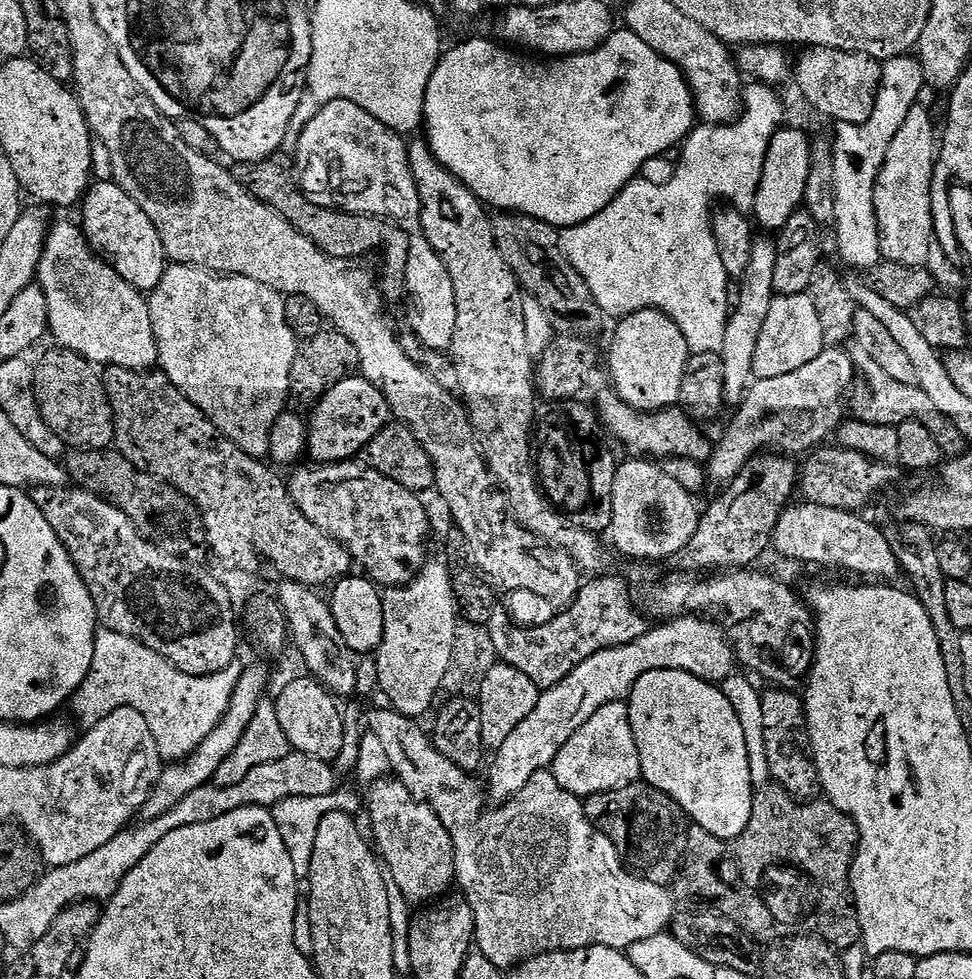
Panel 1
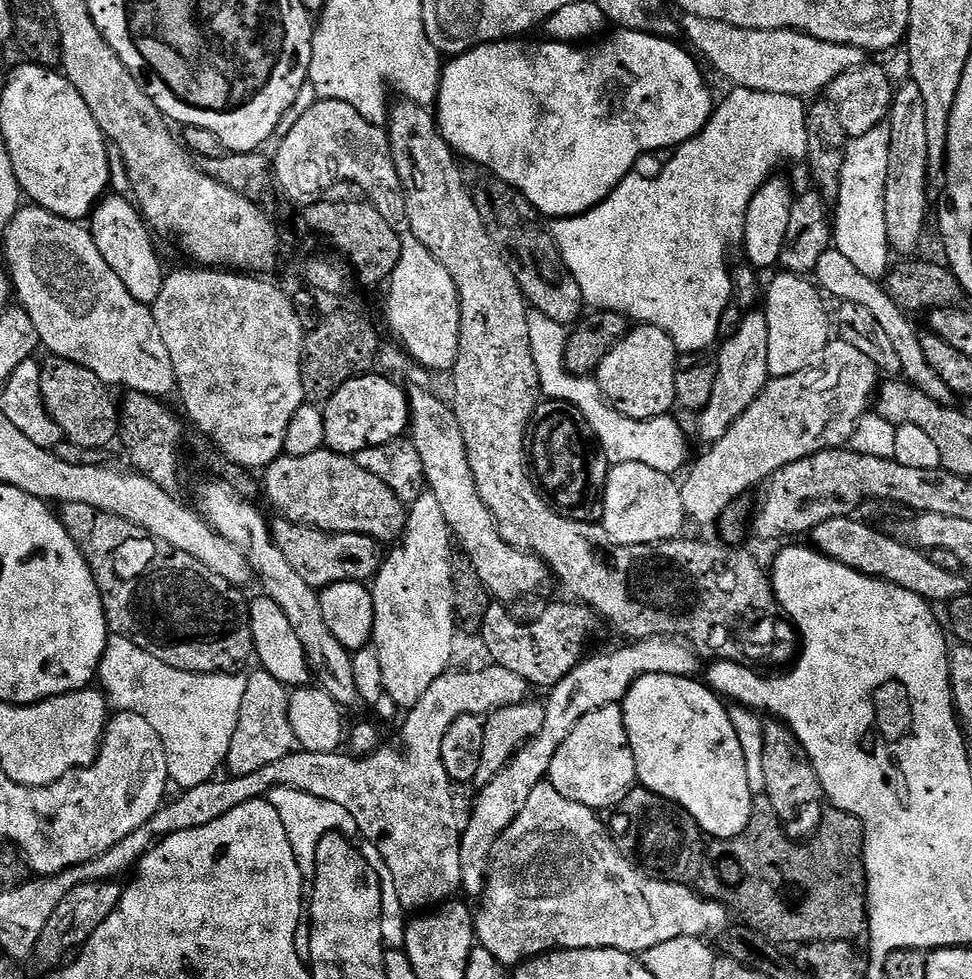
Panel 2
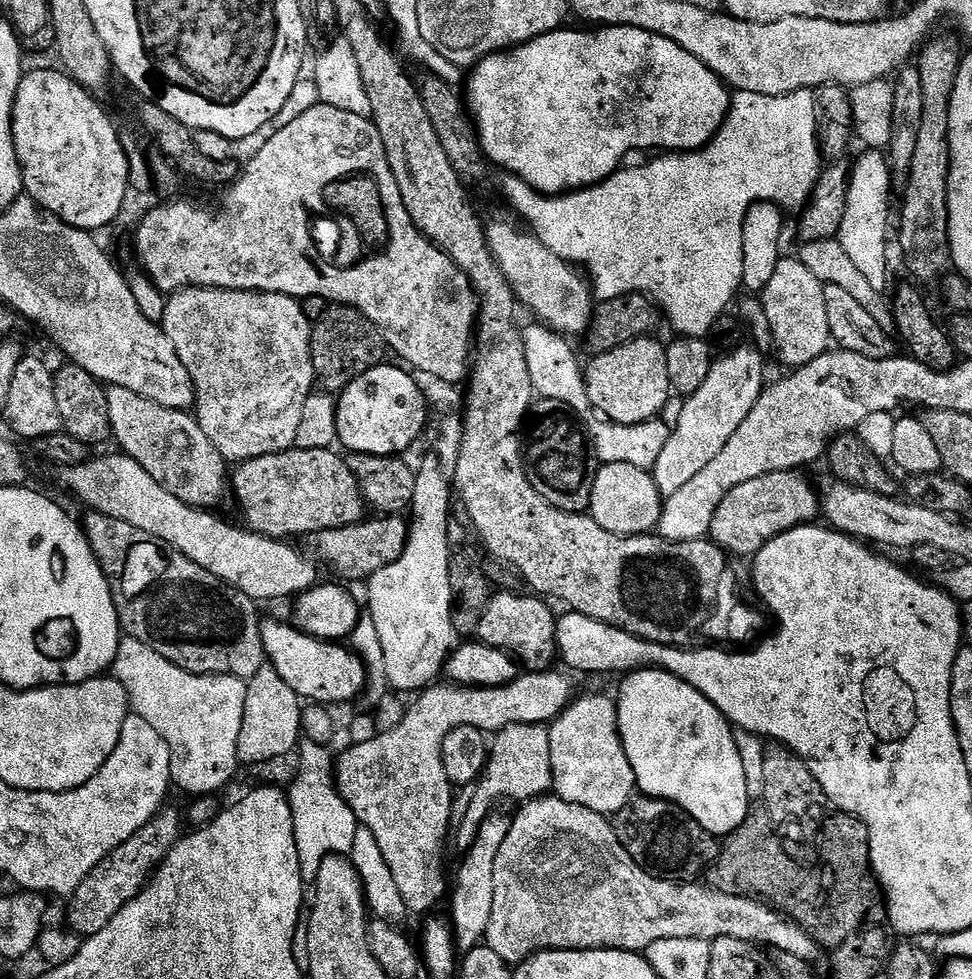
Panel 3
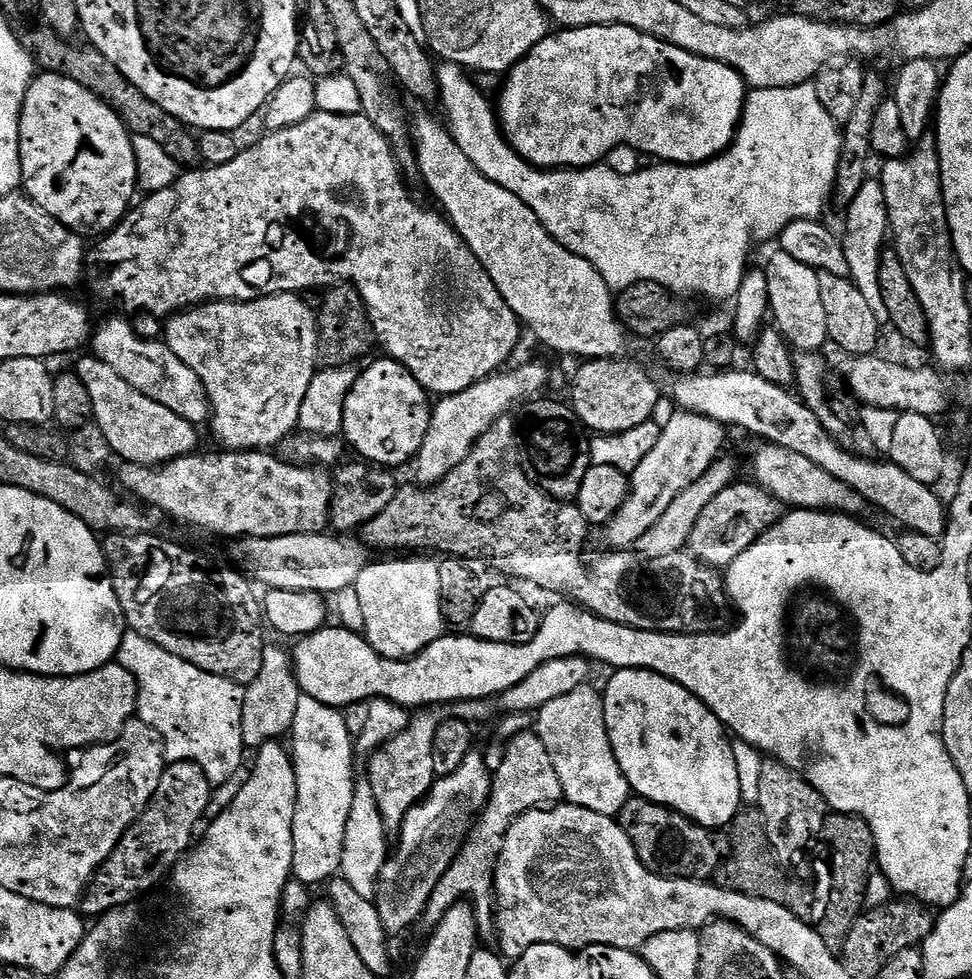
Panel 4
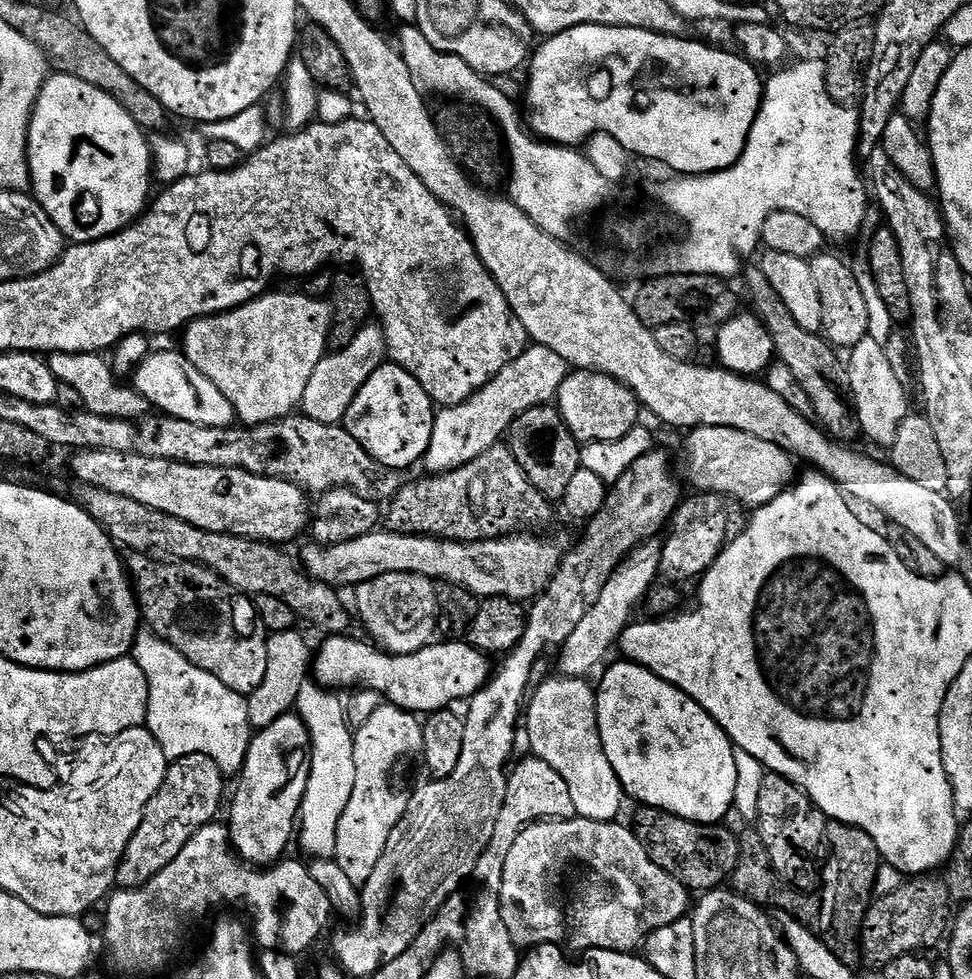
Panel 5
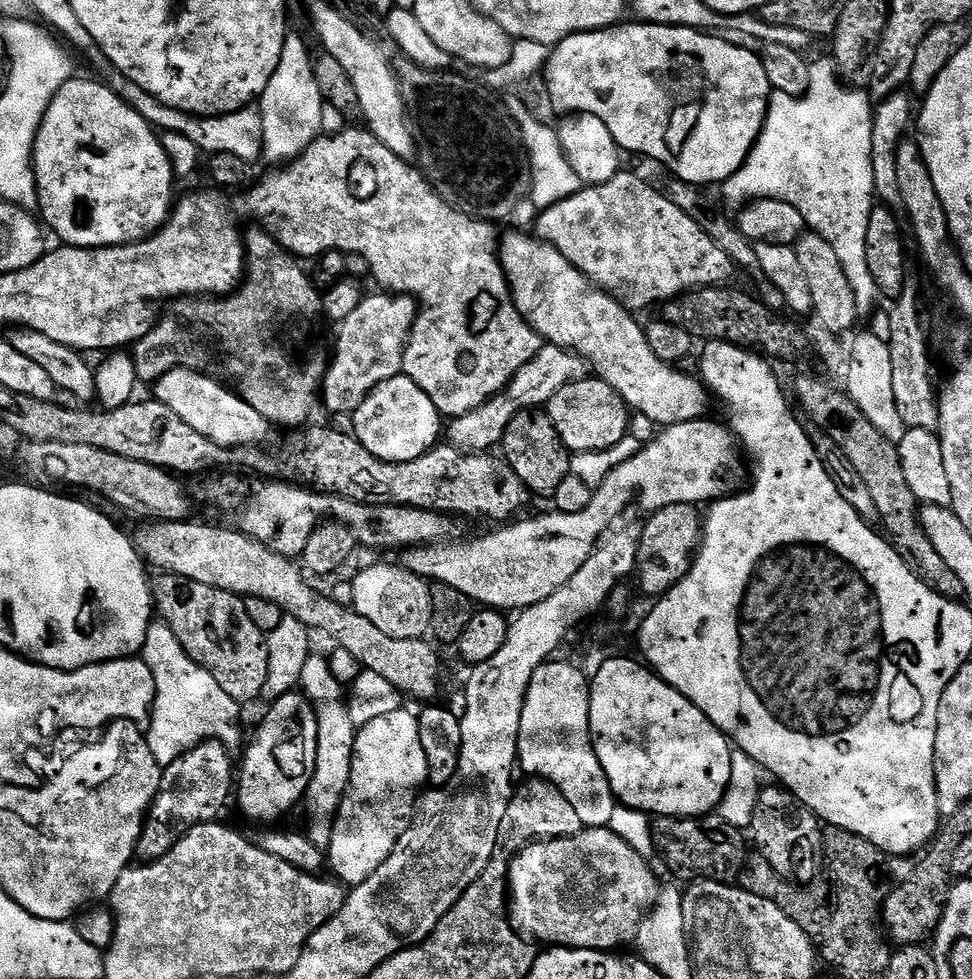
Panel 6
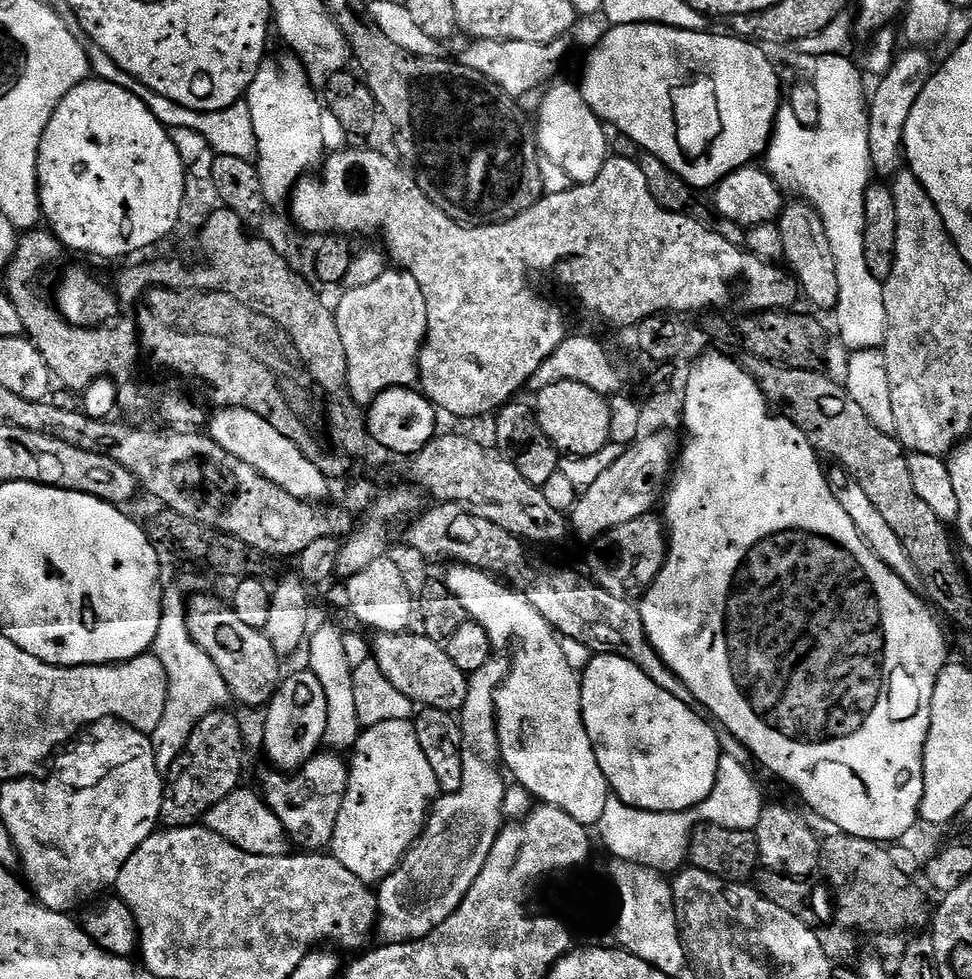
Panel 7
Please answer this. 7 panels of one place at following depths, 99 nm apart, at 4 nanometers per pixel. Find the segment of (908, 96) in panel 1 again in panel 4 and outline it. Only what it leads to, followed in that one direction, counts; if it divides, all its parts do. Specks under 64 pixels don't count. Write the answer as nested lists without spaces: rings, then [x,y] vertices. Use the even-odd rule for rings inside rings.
[[[869,178],[865,182],[862,190],[858,190],[858,195],[854,197],[854,202],[846,209],[846,216],[848,216],[848,221],[844,224],[842,243],[849,263],[850,279],[858,290],[862,290],[870,310],[874,310],[874,318],[878,318],[881,324],[886,324],[889,315],[886,314],[886,302],[882,302],[882,286],[878,286],[878,270],[880,269],[880,254],[885,251],[890,233],[886,194],[882,194],[879,179]]]

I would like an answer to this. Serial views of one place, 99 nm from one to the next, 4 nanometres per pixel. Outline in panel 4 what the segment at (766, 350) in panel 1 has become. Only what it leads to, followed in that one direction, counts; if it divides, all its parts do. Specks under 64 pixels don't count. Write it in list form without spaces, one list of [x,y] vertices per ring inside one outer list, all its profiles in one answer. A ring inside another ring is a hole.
[[[779,250],[773,251],[772,261],[766,267],[768,278],[768,306],[771,319],[776,319],[775,331],[781,332],[785,340],[796,352],[817,352],[821,351],[823,344],[829,343],[828,331],[826,330],[826,309],[822,306],[822,294],[818,291],[818,278],[820,272],[810,266],[802,265],[790,254]]]

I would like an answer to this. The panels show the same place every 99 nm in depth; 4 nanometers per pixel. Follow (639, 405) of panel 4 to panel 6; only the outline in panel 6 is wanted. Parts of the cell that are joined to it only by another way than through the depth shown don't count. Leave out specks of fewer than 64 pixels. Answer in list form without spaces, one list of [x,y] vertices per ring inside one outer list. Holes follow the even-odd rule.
[[[599,378],[575,380],[562,386],[562,390],[558,390],[554,398],[550,398],[546,411],[554,422],[554,430],[558,430],[562,442],[572,454],[614,448],[623,445],[629,435],[628,405],[610,385]]]

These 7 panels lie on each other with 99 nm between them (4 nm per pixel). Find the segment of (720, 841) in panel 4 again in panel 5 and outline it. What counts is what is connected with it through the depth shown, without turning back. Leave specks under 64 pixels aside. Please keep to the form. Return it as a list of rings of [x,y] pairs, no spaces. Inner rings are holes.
[[[644,806],[639,811],[634,831],[654,866],[662,866],[666,874],[678,878],[678,882],[696,894],[719,889],[723,880],[724,883],[731,881],[740,861],[740,836],[737,833],[724,828],[723,823],[695,824],[693,820],[664,812],[661,808]]]

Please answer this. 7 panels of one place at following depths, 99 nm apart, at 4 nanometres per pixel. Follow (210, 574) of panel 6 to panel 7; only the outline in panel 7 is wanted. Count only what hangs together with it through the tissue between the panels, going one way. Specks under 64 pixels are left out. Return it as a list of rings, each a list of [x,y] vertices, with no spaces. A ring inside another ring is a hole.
[[[412,630],[376,632],[372,640],[371,659],[375,660],[391,685],[412,700],[413,705],[459,713],[466,702],[469,673],[458,670],[458,665],[450,659],[448,649],[441,641],[423,634],[415,636],[414,633]]]

